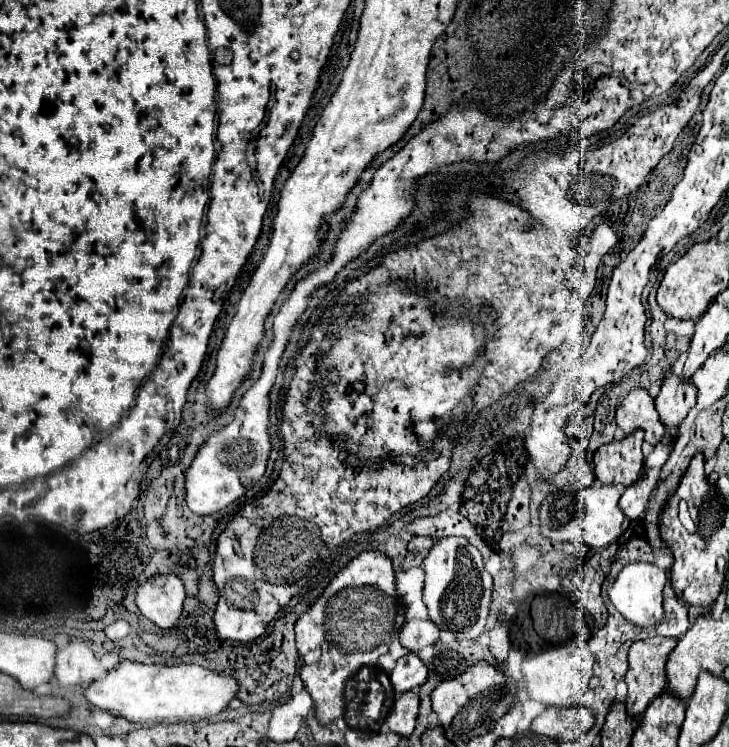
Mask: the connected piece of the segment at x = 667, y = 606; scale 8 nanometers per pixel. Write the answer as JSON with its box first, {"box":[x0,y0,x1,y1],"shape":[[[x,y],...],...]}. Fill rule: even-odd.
{"box":[656,595,690,637],"shape":[[[674,595],[664,599],[664,619],[656,627],[656,635],[662,637],[682,637],[690,627],[688,621],[688,609],[684,603],[680,603]]]}

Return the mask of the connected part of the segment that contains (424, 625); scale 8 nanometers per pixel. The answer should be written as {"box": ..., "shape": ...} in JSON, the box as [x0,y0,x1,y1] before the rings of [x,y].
{"box":[400,619,440,653],"shape":[[[410,619],[400,631],[400,643],[412,651],[418,653],[420,649],[434,645],[440,637],[440,629],[432,621],[420,621],[420,619]]]}

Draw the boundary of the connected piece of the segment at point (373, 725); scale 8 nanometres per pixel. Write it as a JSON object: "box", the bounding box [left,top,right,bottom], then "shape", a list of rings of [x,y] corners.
{"box":[344,667,394,731],"shape":[[[362,667],[346,683],[344,719],[350,729],[378,731],[394,703],[388,675],[380,667]]]}

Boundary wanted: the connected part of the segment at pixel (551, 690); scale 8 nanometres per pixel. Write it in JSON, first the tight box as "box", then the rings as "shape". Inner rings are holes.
{"box":[522,641,596,707],"shape":[[[572,641],[572,643],[538,653],[536,657],[522,663],[522,675],[524,675],[526,689],[528,689],[528,697],[544,705],[556,705],[556,707],[578,705],[584,693],[590,689],[590,679],[594,675],[594,669],[592,669],[594,663],[596,663],[596,657],[590,653],[588,643]]]}

